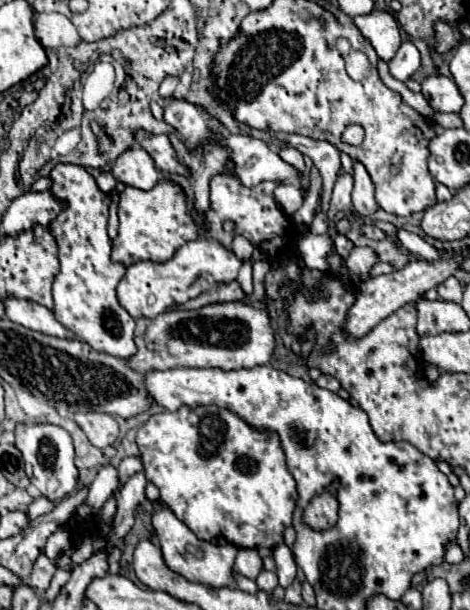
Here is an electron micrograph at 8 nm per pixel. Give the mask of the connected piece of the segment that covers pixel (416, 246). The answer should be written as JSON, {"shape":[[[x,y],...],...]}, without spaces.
{"shape":[[[397,230],[397,236],[399,236],[399,242],[413,254],[425,258],[425,260],[435,260],[435,256],[441,256],[443,250],[437,250],[433,248],[431,244],[427,244],[423,238],[419,238],[417,234],[413,232],[407,232],[407,230]]]}

